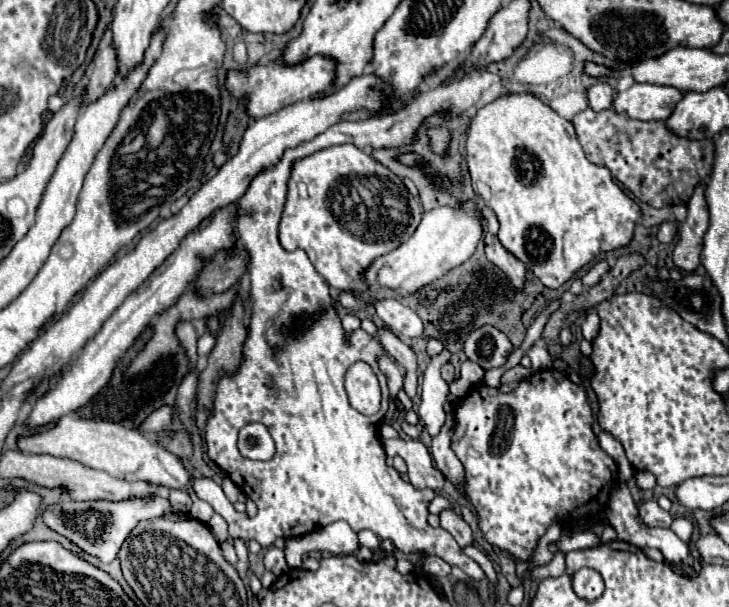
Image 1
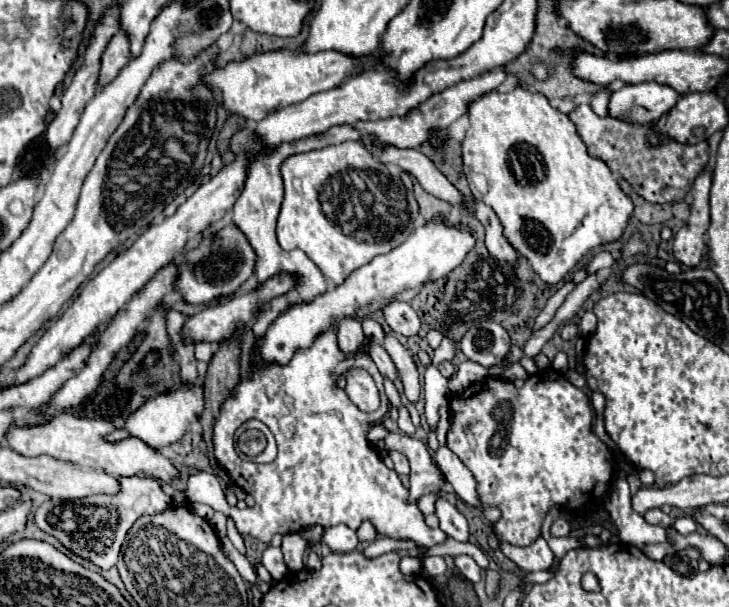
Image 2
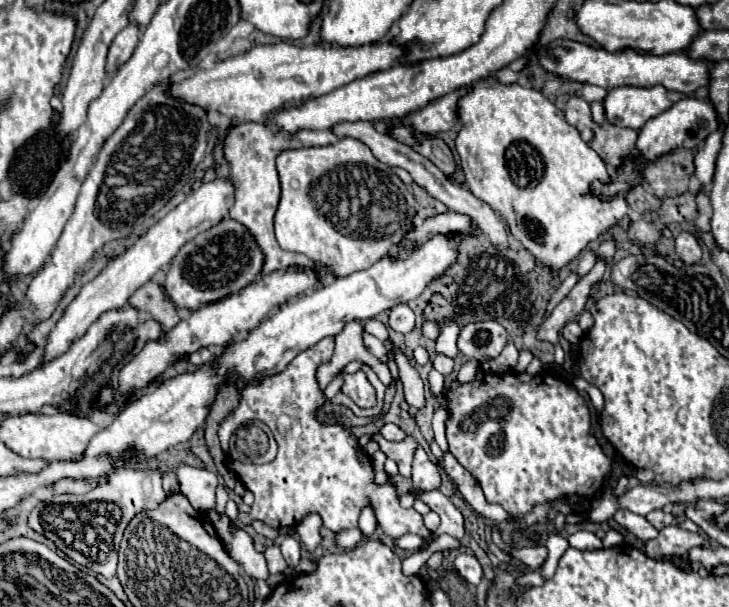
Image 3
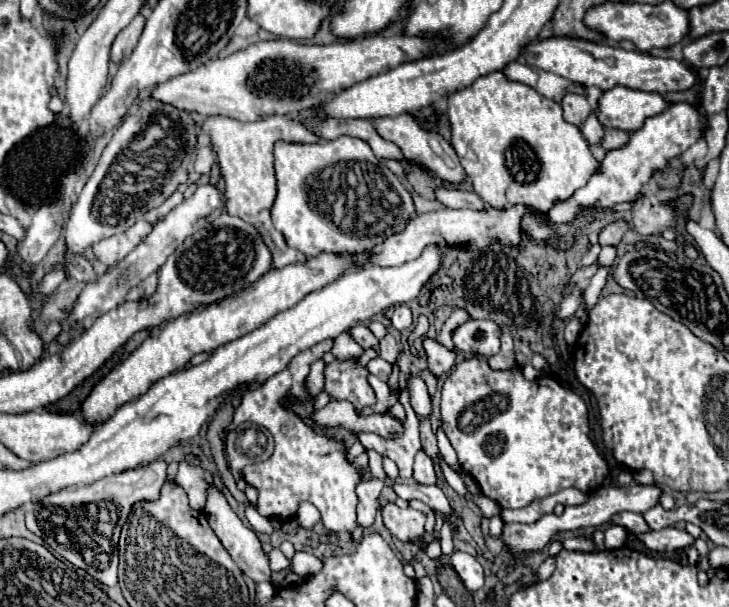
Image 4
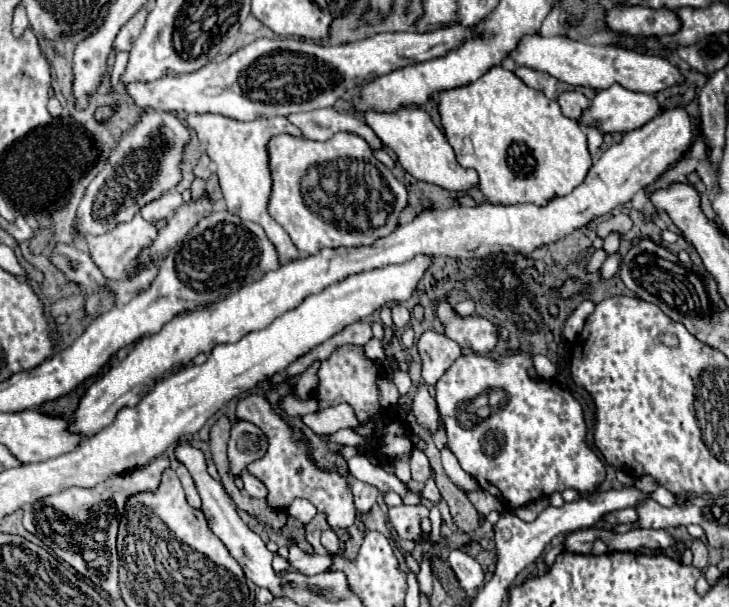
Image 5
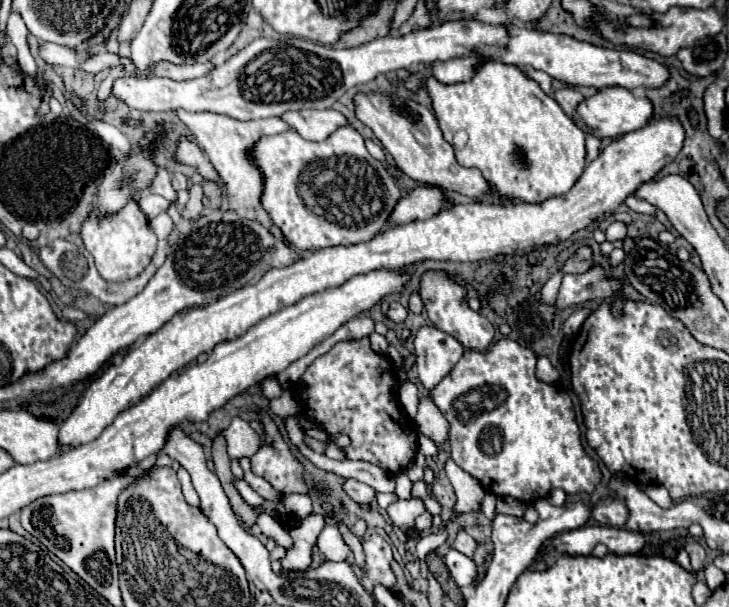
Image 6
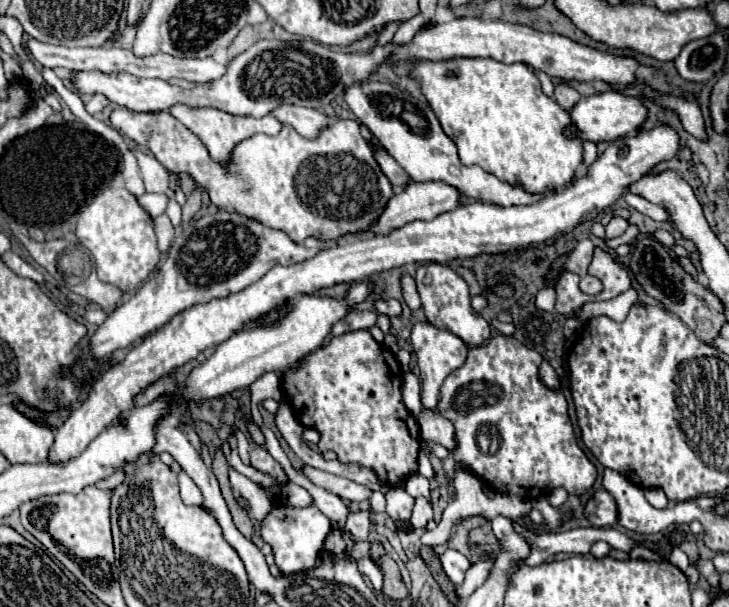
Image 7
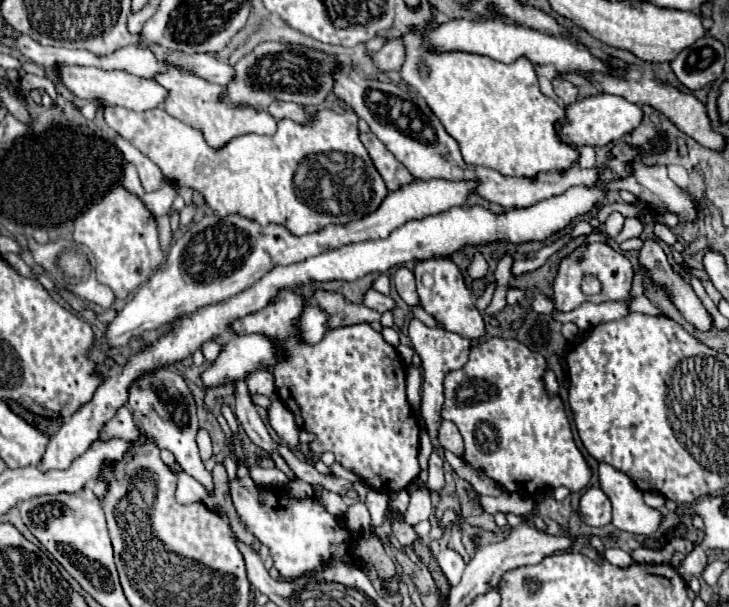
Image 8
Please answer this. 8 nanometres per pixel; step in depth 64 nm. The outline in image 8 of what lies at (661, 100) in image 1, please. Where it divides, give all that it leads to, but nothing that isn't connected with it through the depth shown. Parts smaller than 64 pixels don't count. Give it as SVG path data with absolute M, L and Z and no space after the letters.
M598 94L588 98L578 98L574 104L566 106L566 116L556 124L558 138L564 144L570 144L574 148L580 146L606 146L620 136L632 132L642 122L642 108L638 104L632 104L624 100L622 96L612 94Z

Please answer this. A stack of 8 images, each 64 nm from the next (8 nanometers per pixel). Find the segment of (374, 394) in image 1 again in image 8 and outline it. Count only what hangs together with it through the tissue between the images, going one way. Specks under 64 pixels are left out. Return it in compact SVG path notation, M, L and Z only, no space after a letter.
M284 290L280 296L282 296L282 298L270 302L266 308L262 308L262 310L258 310L258 312L252 312L252 314L248 314L248 316L244 316L244 318L234 320L232 326L230 326L232 332L234 332L236 336L240 336L240 334L262 334L262 336L268 336L268 338L272 338L272 340L276 342L280 360L278 360L276 364L268 366L268 372L274 376L274 384L276 384L278 398L280 398L280 400L284 402L284 406L294 414L296 426L298 426L300 430L312 432L312 434L316 436L316 440L308 444L308 446L310 446L310 452L312 452L316 458L322 456L324 452L332 452L332 454L336 456L336 462L340 462L346 470L350 470L350 472L354 472L356 476L360 476L360 480L362 480L366 486L370 486L370 488L374 488L374 490L380 490L380 492L386 492L386 494L406 490L406 486L410 486L410 484L414 482L414 478L418 476L418 472L420 472L420 464L418 464L420 426L418 426L418 420L416 420L416 416L414 416L414 410L412 410L412 406L410 406L410 402L408 402L408 398L406 398L406 366L404 366L404 362L400 360L396 348L394 348L392 344L388 344L388 342L382 338L382 334L376 332L370 324L352 324L352 326L342 326L342 328L328 328L326 334L324 334L324 338L322 338L320 342L308 344L308 342L302 340L302 334L300 334L300 316L302 316L302 312L304 312L304 308L306 308L306 304L308 304L308 298L302 296L302 294L296 294L294 290Z

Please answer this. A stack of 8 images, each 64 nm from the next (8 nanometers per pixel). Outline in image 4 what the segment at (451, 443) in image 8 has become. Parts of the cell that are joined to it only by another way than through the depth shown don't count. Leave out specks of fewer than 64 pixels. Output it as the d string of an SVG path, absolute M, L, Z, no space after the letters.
M412 376L408 380L410 384L410 394L412 394L412 408L416 412L418 418L426 418L428 414L432 414L432 398L428 394L428 388L424 384L424 380Z

